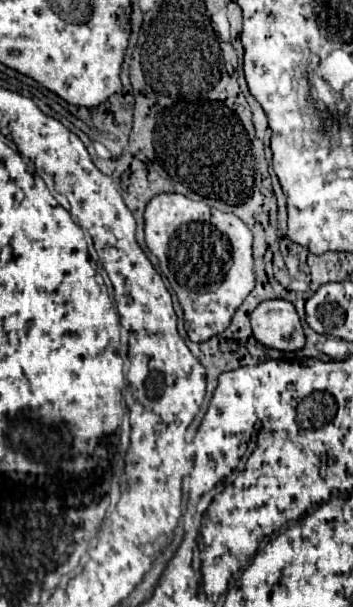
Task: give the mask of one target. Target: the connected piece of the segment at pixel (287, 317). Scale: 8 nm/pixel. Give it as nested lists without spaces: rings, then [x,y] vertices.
[[[265,300],[251,312],[253,336],[275,350],[301,350],[305,334],[295,306],[289,300]]]

